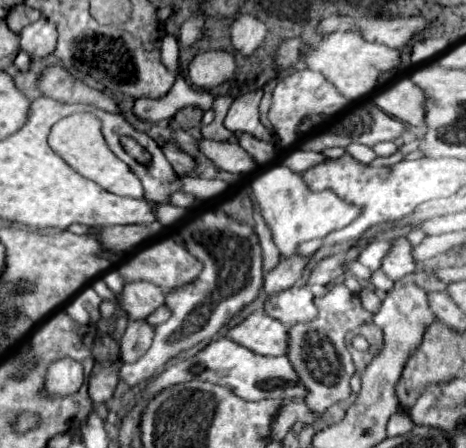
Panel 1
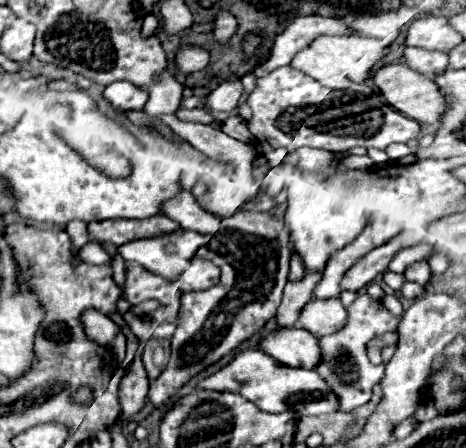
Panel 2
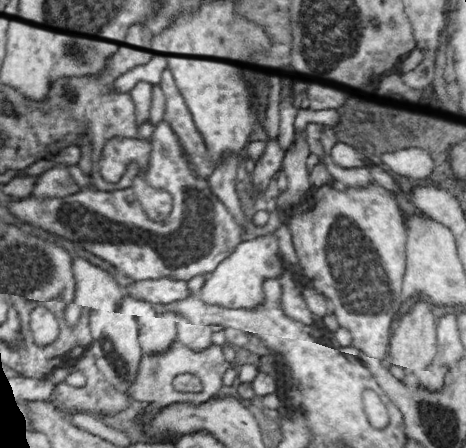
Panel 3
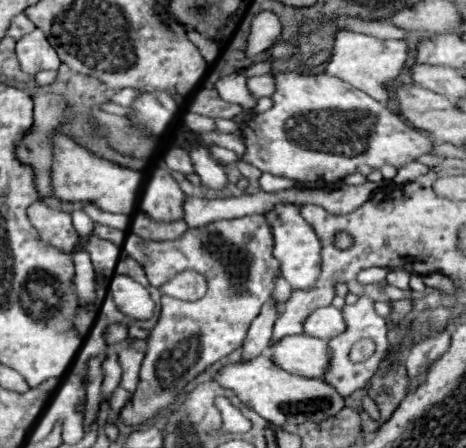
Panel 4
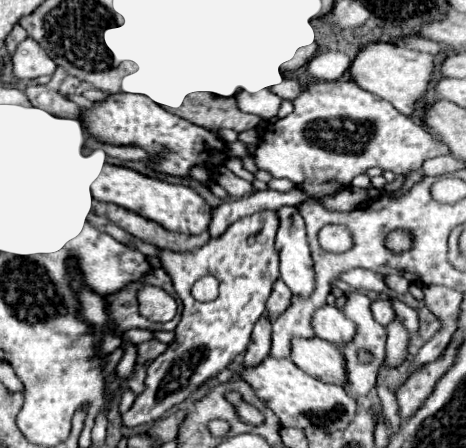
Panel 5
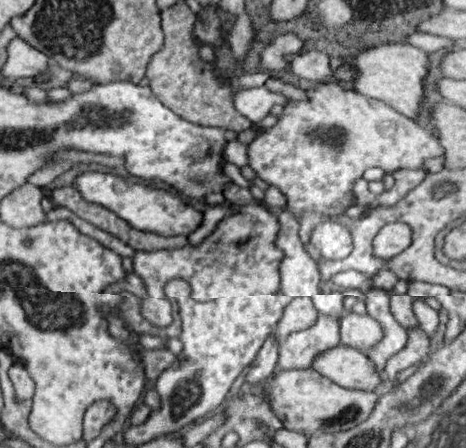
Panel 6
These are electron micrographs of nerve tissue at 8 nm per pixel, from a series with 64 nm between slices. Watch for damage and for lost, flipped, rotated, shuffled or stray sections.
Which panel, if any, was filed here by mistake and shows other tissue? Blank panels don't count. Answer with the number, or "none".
none

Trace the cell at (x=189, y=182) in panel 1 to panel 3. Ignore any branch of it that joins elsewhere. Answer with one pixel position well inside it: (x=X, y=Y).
(x=266, y=167)

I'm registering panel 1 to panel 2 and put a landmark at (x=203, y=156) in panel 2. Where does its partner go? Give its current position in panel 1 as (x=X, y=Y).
(x=223, y=171)

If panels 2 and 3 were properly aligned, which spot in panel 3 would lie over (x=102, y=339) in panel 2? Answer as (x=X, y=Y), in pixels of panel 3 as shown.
(x=74, y=132)

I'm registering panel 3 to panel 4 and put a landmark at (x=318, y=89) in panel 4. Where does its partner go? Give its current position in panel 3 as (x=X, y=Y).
(x=388, y=243)

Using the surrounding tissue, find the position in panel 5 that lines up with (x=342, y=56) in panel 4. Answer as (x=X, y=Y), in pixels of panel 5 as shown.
(x=356, y=63)

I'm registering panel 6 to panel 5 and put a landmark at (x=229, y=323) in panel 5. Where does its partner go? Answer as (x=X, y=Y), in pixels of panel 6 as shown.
(x=236, y=330)

